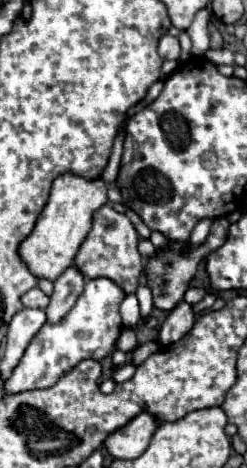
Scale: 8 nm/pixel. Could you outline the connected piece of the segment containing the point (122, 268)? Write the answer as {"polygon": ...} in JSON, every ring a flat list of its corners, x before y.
{"polygon":[[108,204,98,208,92,216,92,228,90,228,86,240,82,242,74,264,86,278,106,276,106,278,114,280,126,294,134,294,140,284,144,264,142,264,142,256,138,252,138,232,132,226,132,222,128,220,128,216,116,212]]}

